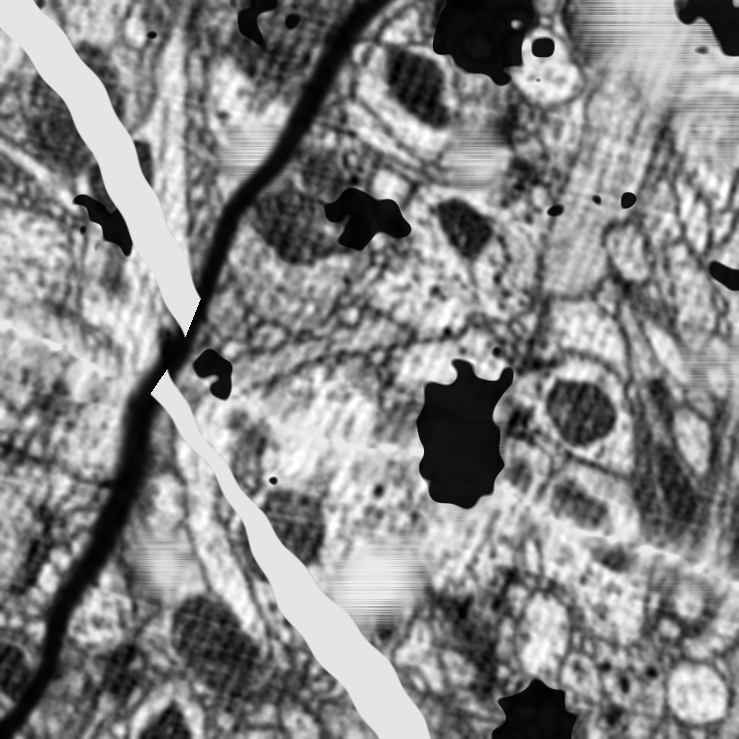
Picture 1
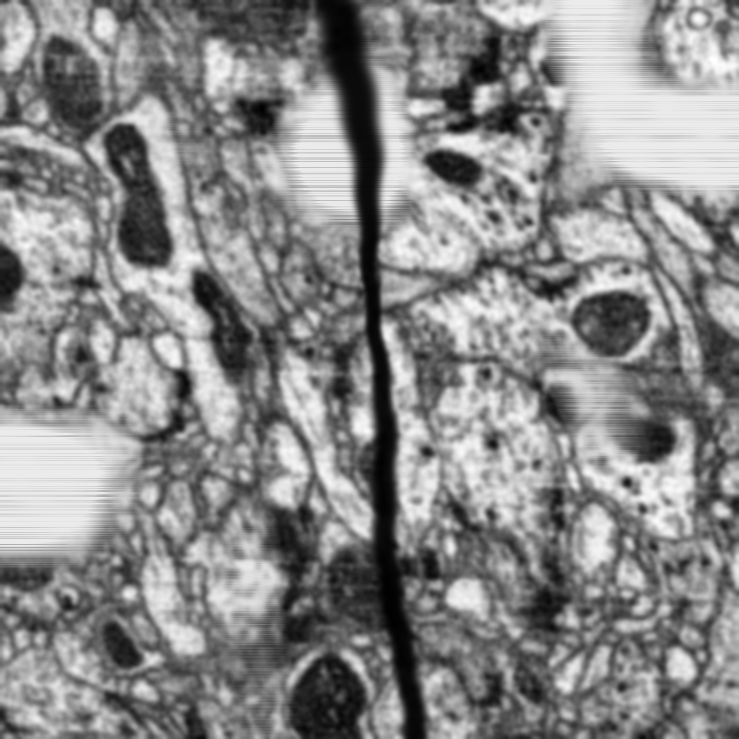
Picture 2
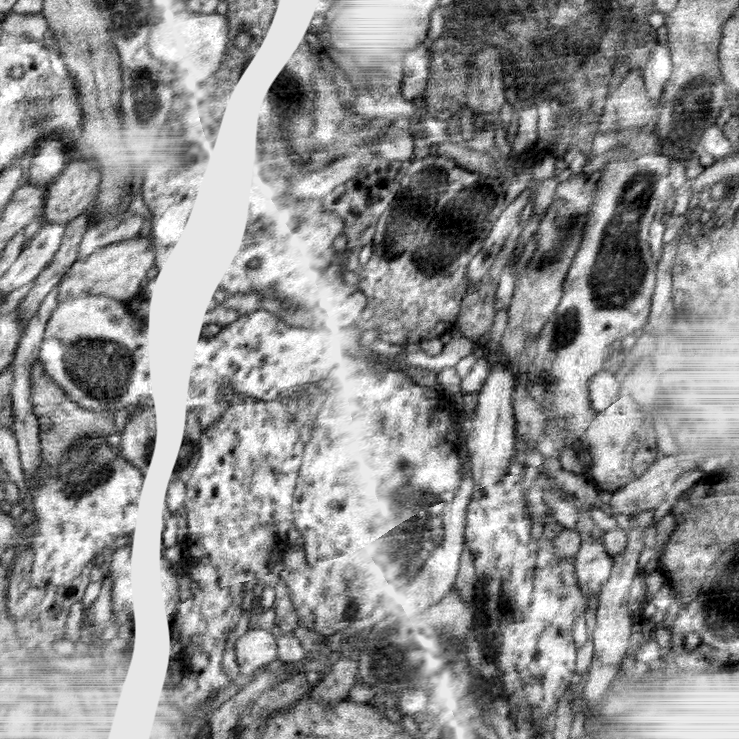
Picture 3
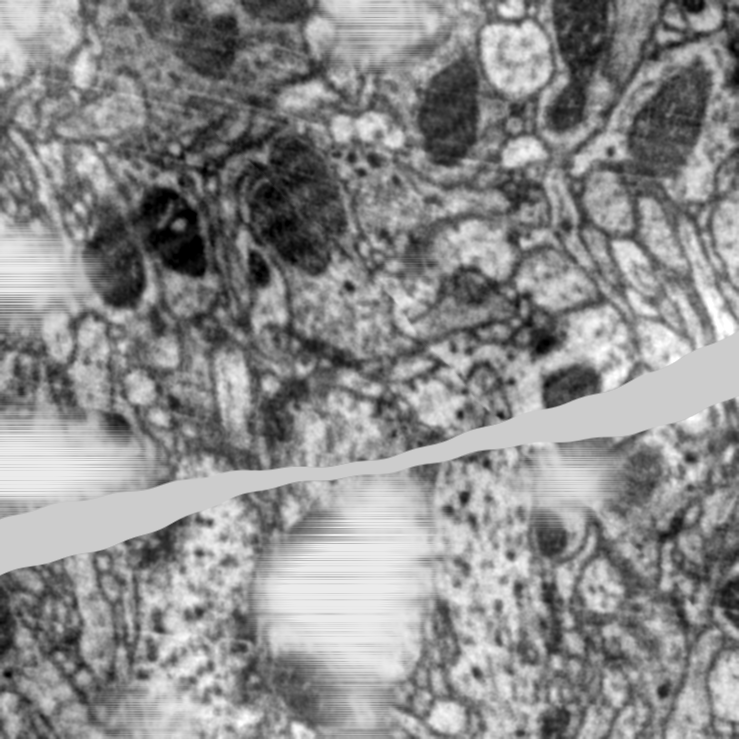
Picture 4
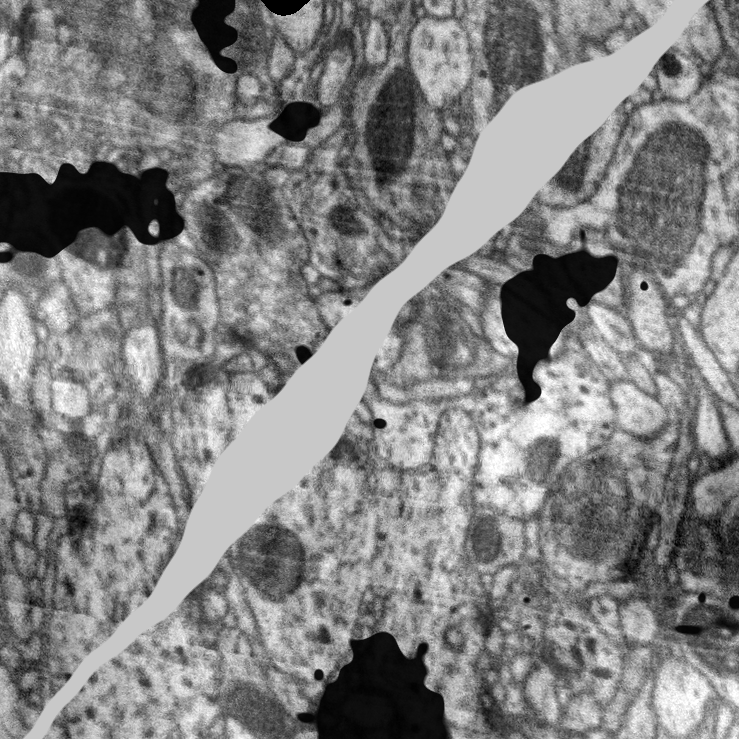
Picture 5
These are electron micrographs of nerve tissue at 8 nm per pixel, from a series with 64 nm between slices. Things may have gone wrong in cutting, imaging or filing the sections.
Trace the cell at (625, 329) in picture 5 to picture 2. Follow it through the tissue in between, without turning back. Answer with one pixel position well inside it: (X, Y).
(670, 212)

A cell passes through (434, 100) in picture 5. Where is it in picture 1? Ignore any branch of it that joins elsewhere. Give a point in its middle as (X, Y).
(541, 69)

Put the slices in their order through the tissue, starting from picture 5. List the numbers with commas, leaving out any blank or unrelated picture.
5, 4, 3, 2, 1

